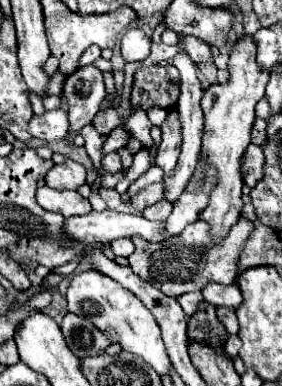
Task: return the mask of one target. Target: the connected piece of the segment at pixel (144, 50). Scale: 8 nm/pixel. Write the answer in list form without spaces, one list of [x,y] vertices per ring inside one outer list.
[[[140,27],[126,29],[120,43],[120,55],[126,61],[142,61],[150,55],[150,39]]]

